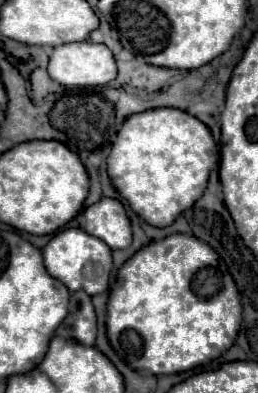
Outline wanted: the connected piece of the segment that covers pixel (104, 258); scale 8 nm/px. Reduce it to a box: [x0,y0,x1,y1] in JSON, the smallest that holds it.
[43,229,111,295]

